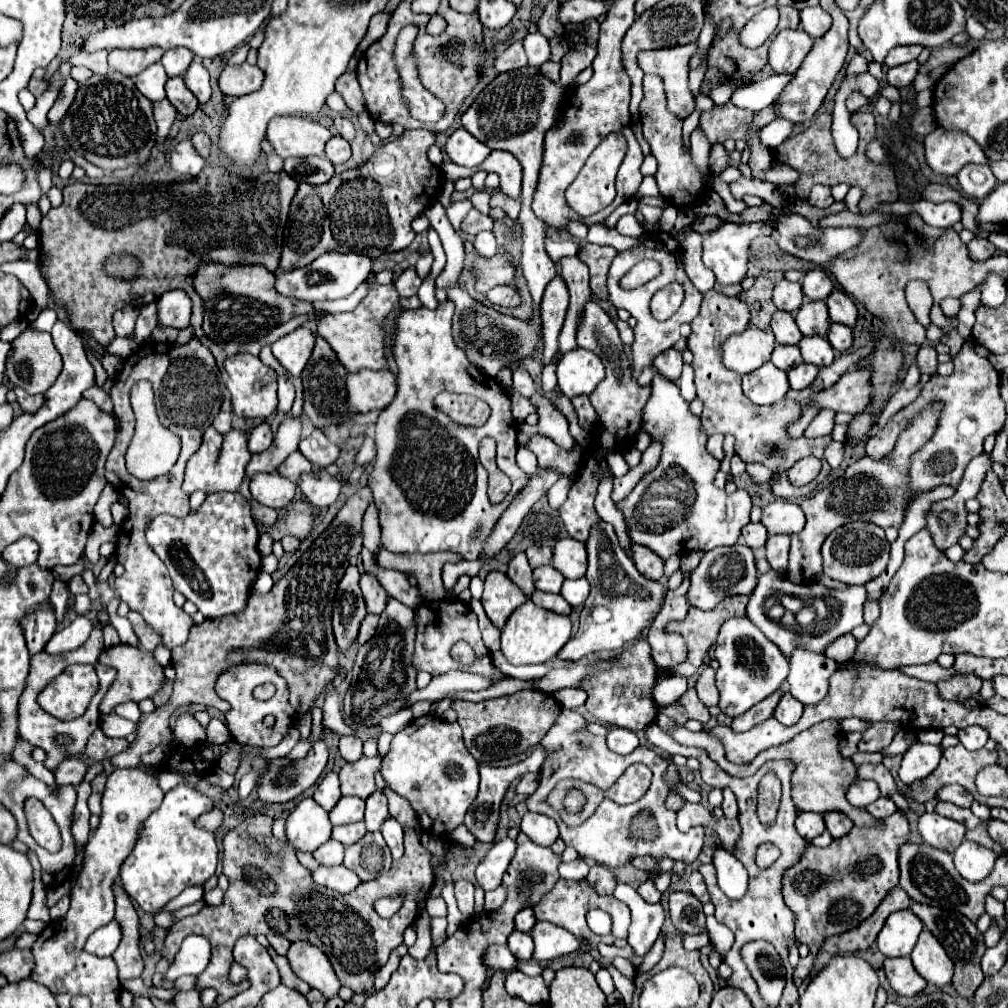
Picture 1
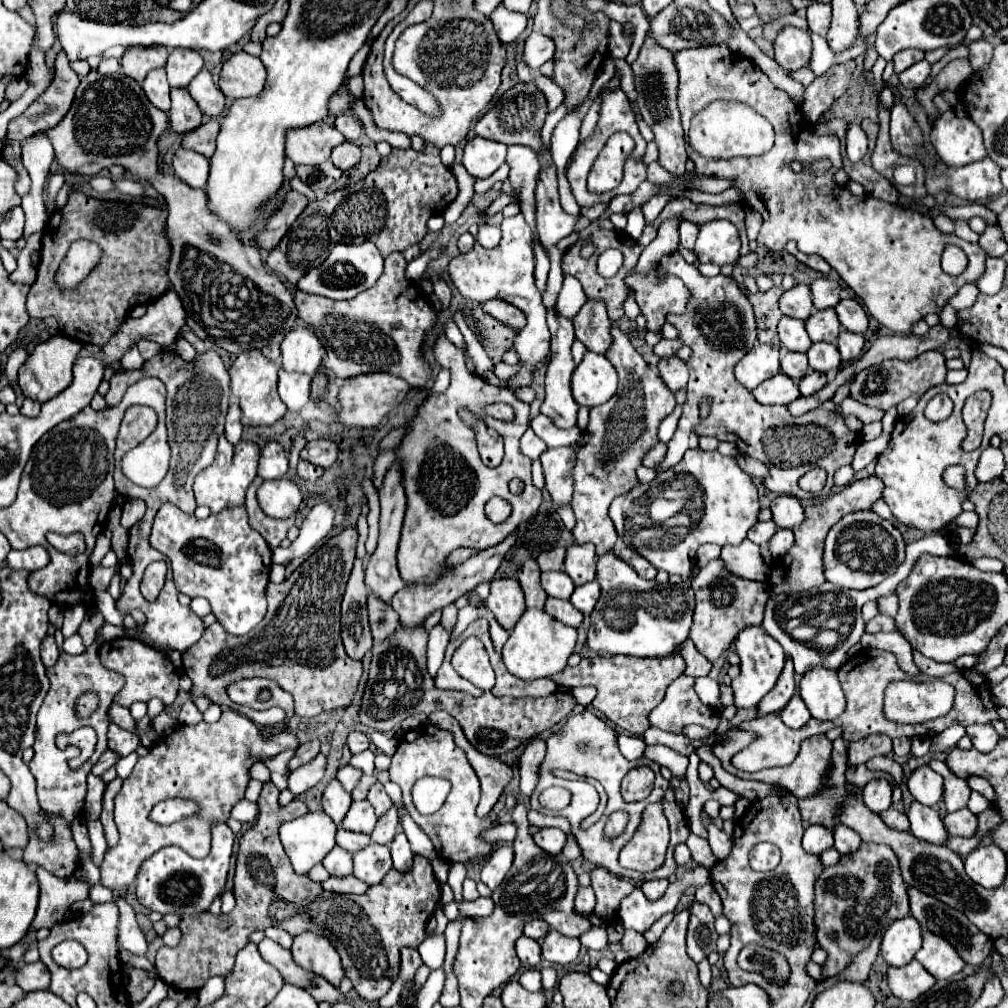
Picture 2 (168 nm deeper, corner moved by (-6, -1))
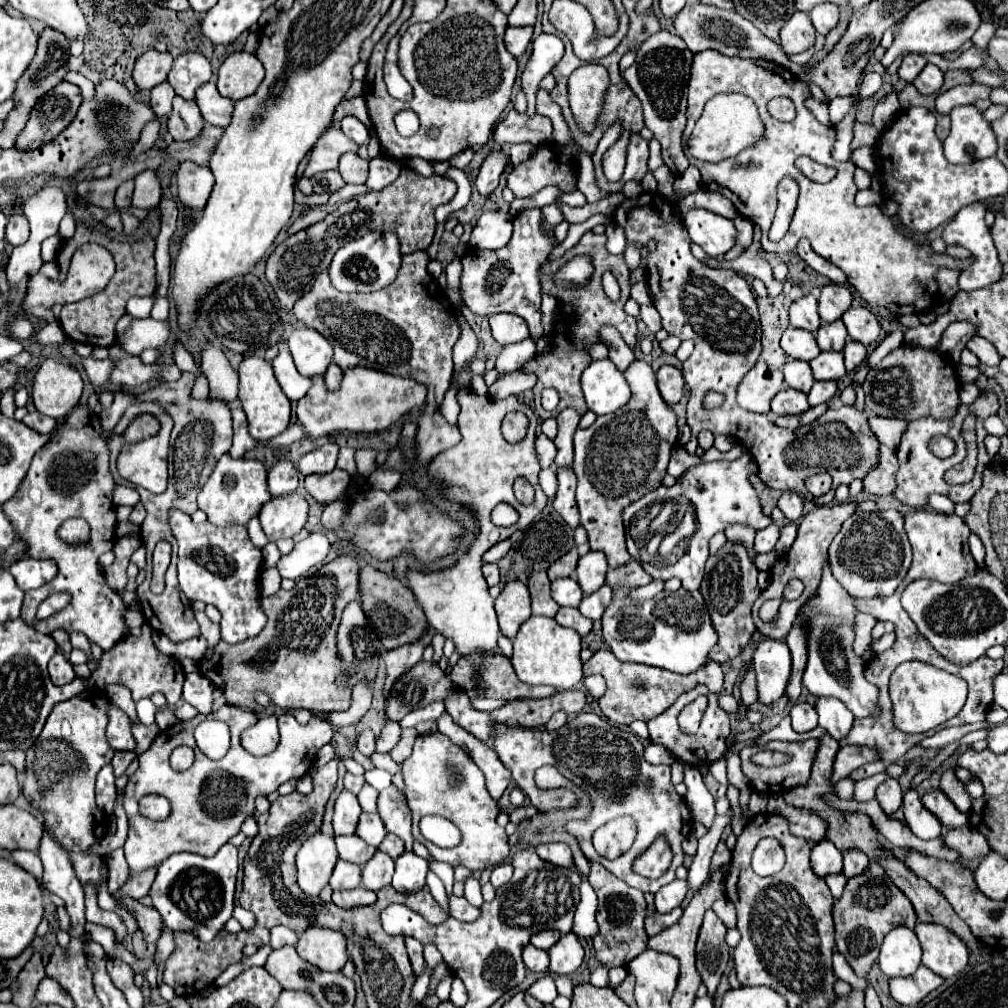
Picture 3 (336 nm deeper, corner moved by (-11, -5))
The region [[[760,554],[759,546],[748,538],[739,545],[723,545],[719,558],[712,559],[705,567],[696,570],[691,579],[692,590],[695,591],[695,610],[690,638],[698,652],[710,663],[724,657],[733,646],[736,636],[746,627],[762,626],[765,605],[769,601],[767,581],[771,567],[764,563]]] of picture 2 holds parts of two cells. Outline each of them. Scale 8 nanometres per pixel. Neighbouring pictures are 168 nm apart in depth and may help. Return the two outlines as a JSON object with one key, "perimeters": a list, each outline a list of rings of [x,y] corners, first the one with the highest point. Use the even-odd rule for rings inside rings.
{"perimeters":[[[[746,538],[739,545],[721,546],[721,555],[727,569],[740,577],[767,584],[771,567],[760,557],[759,546]]],[[[722,558],[712,559],[705,567],[699,568],[691,579],[692,590],[695,591],[695,610],[690,638],[698,652],[702,653],[710,663],[724,657],[734,644],[736,636],[748,626],[762,626],[765,605],[769,601],[769,586],[759,581],[751,581],[730,572]]]]}

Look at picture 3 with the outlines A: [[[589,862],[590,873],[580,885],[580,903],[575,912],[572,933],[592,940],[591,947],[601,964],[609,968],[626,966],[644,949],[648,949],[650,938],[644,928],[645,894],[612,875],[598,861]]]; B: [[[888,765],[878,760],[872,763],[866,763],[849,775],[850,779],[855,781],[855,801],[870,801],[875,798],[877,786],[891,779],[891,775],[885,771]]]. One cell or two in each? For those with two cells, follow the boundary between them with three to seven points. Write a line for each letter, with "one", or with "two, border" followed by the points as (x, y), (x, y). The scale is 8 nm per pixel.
A: two, border (586, 880), (597, 897), (595, 919), (598, 933), (592, 940)
B: two, border (884, 770), (869, 775), (855, 782)

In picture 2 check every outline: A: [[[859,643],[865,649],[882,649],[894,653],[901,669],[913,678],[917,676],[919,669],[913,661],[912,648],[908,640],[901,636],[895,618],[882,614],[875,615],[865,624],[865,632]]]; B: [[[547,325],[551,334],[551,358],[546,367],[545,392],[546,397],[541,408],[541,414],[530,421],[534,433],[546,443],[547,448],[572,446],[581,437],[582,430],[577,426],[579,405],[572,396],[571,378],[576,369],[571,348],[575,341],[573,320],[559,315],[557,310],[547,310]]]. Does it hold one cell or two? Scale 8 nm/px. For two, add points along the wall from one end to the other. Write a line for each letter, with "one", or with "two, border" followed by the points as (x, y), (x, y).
A: two, border (897, 630), (881, 631), (865, 632)
B: two, border (541, 414), (545, 414), (560, 428), (576, 426)

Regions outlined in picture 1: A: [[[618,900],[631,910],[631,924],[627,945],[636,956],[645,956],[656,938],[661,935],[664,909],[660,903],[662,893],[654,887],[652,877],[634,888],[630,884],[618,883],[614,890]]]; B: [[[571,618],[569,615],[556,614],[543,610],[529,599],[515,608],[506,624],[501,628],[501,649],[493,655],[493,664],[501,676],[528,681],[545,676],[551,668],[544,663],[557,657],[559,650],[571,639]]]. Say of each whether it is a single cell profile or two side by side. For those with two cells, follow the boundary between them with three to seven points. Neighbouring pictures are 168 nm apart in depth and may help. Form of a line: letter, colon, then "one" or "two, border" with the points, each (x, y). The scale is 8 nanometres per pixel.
A: two, border (636, 888), (637, 893), (645, 901), (659, 903)
B: two, border (500, 651), (513, 664), (543, 663)

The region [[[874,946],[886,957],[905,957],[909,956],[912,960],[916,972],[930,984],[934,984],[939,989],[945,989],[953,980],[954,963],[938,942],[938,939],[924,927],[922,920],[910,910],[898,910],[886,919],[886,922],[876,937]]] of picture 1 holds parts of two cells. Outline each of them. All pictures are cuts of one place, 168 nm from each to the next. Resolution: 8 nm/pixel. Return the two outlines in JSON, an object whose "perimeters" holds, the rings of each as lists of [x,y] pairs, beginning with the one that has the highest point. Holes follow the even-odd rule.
{"perimeters":[[[[909,907],[898,910],[886,919],[874,946],[886,957],[909,956],[923,929],[924,923]]],[[[924,927],[914,946],[910,959],[916,972],[930,984],[945,989],[953,980],[954,963],[938,942],[938,939]]]]}

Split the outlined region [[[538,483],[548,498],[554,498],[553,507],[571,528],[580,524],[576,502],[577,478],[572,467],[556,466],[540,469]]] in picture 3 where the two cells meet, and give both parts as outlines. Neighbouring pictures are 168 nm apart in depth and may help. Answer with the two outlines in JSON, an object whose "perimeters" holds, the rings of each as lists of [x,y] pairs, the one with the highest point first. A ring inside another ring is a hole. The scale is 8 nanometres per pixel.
{"perimeters":[[[[556,466],[558,489],[556,491],[553,507],[562,519],[571,528],[580,524],[580,513],[576,502],[577,478],[572,467]]],[[[542,468],[538,476],[538,483],[548,498],[554,498],[558,489],[558,479],[556,476],[556,468]]]]}

